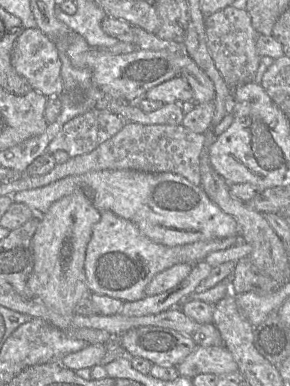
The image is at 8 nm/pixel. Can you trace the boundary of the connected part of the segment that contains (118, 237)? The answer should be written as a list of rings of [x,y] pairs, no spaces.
[[[100,211],[101,219],[93,226],[87,245],[85,274],[91,294],[120,299],[123,302],[137,301],[146,296],[145,288],[152,278],[161,271],[176,264],[196,264],[218,250],[224,250],[239,243],[245,243],[242,236],[200,240],[192,244],[168,247],[157,244],[145,237],[131,221],[111,211]]]

